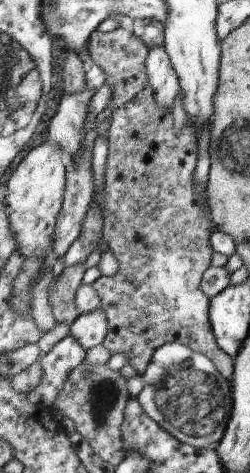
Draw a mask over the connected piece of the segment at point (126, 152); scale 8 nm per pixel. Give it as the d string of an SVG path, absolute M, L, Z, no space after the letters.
M149 85L122 107L115 109L109 120L108 155L106 174L104 176L106 198L102 210L102 215L104 216L102 238L108 244L108 250L117 256L120 267L116 275L108 277L101 276L92 284L95 290L97 290L99 298L102 299L102 309L108 320L108 331L102 342L103 348L107 348L112 355L117 354L117 352L125 354L128 364L135 369L137 375L142 375L146 372L146 365L149 364L153 351L165 342L170 343L176 340L178 343L183 343L191 347L191 350L195 352L207 355L207 358L210 358L211 362L214 362L214 365L218 367L219 374L231 376L234 374L234 358L231 358L225 351L222 351L215 340L209 320L210 298L200 287L203 273L211 265L211 256L213 256L214 250L210 245L210 234L213 232L215 226L213 224L213 218L210 216L210 208L208 205L205 204L206 207L201 208L201 203L203 201L206 203L205 192L201 192L201 189L193 189L193 180L191 179L191 174L193 174L195 166L197 166L197 133L194 132L194 127L187 120L185 126L182 128L181 134L175 135L175 132L173 132L171 110L167 111L157 104L154 90Z

